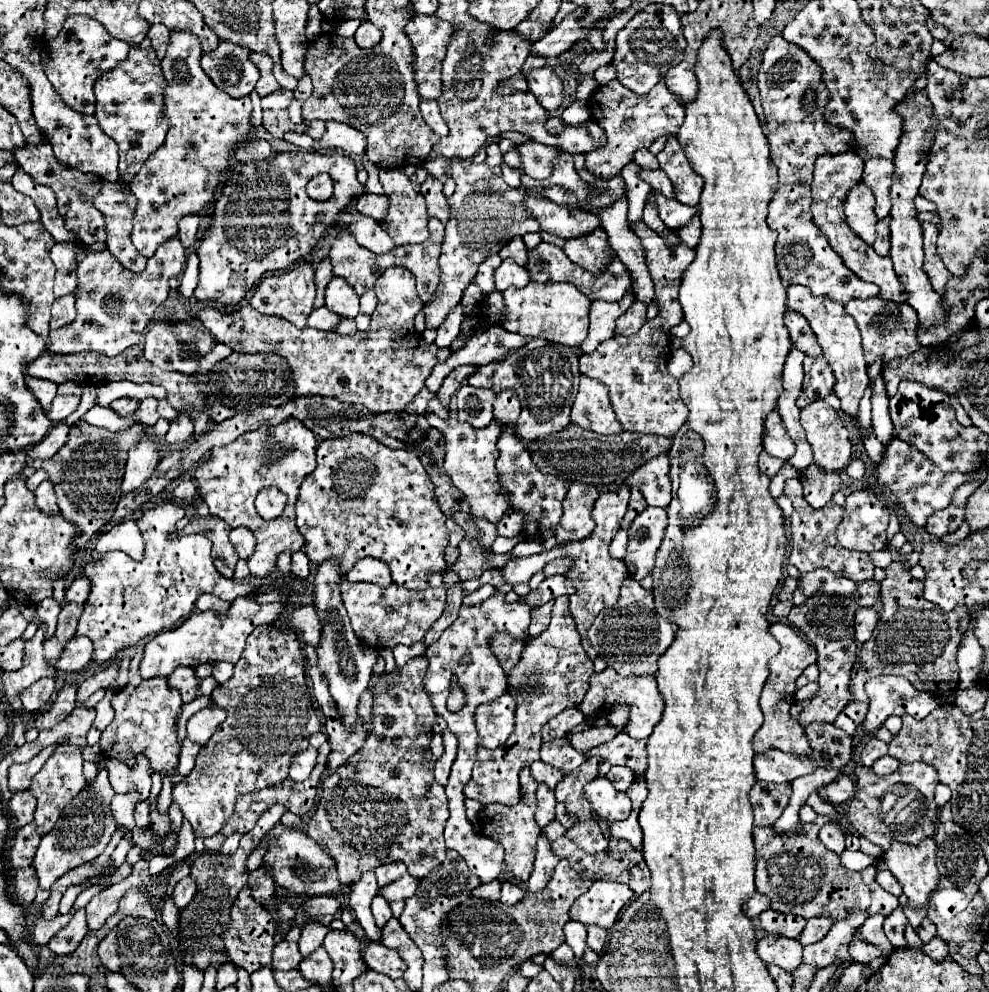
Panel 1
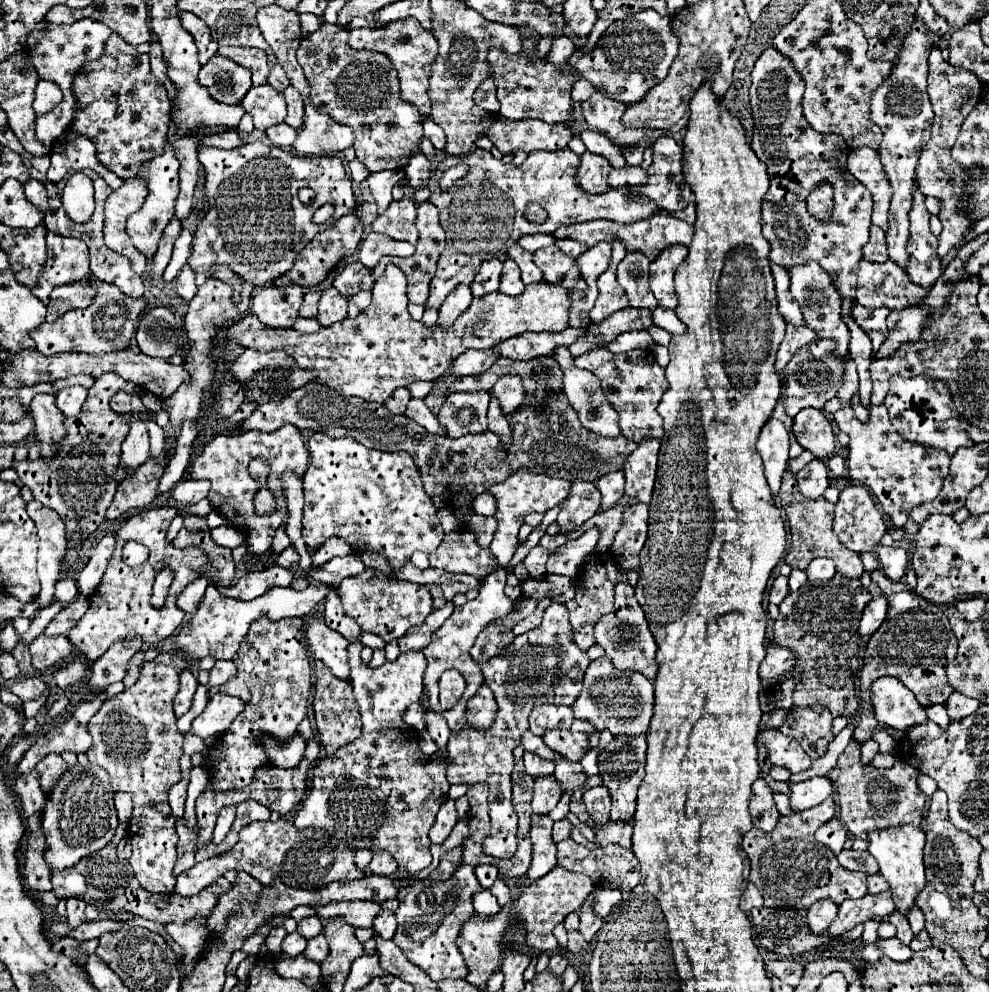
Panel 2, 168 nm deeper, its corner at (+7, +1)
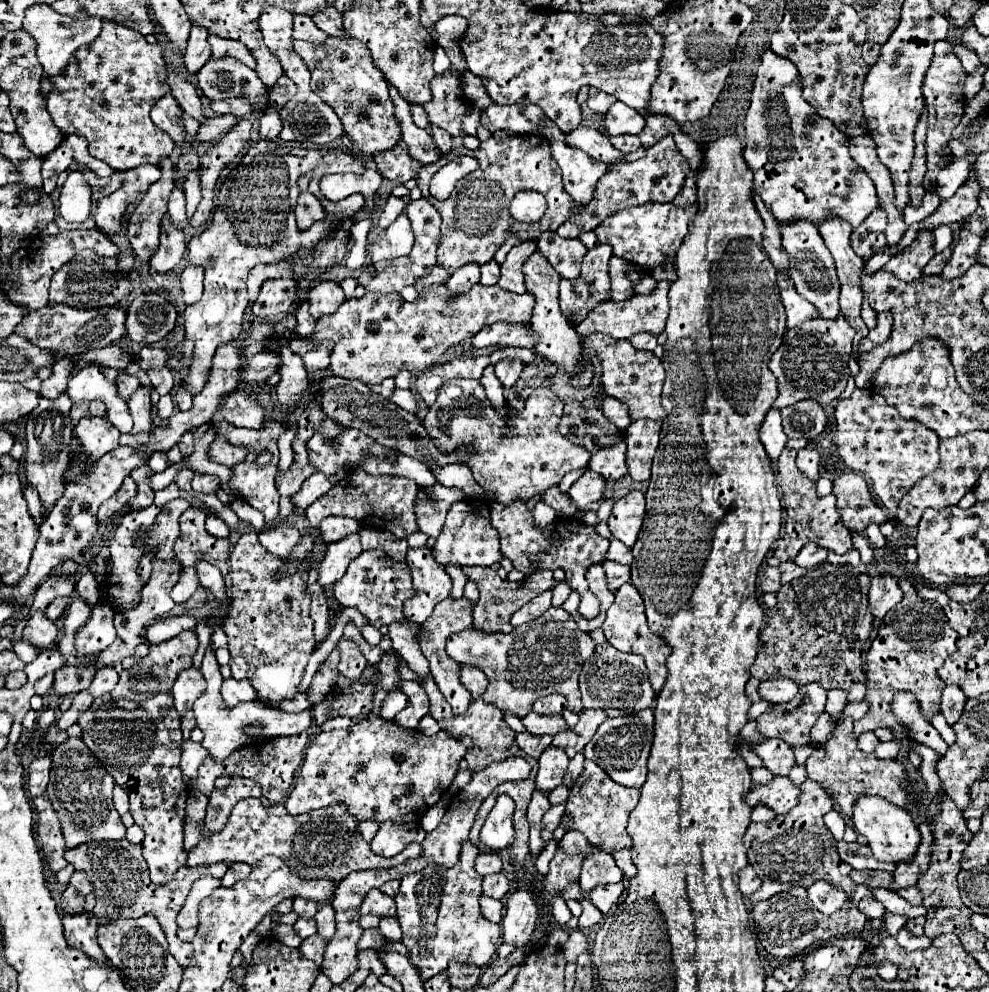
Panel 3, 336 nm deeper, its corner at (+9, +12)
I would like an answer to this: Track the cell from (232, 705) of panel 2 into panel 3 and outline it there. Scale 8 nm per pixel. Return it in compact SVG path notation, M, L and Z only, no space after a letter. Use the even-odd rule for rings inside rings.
M233 677L223 681L221 695L227 707L235 707L237 703L243 703L243 701L257 701L257 691L251 687L251 683L235 681Z

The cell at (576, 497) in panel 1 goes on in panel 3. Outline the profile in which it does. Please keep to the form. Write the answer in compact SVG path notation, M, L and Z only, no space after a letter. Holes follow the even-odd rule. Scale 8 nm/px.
M591 469L569 489L571 501L581 511L585 511L593 503L601 501L603 493L605 493L605 479L601 475L595 475L595 471L591 471Z

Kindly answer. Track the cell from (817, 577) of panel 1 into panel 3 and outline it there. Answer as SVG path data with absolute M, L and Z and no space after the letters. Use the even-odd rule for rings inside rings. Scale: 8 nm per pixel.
M807 543L807 547L803 547L803 549L799 551L799 555L795 557L795 563L797 563L799 567L811 569L811 567L823 563L825 559L827 559L827 549L819 547L819 545L815 545L815 543Z

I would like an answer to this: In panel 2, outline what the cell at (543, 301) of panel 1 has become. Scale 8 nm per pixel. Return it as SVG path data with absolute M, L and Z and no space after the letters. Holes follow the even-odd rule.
M393 264L385 268L373 286L373 302L355 318L341 320L315 334L269 328L255 314L247 314L223 330L229 342L253 350L283 350L295 358L303 370L315 370L317 382L327 384L345 396L359 396L367 402L385 404L391 394L415 380L437 380L445 374L451 360L469 348L491 348L523 332L563 332L569 328L569 290L551 282L535 282L519 296L491 292L473 298L471 306L455 320L449 330L423 326L407 312L407 280Z

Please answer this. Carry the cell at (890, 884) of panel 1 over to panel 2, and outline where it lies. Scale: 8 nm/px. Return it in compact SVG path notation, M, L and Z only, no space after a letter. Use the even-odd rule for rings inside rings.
M873 874L873 876L867 876L867 888L869 888L869 894L881 894L889 890L889 884L881 874Z

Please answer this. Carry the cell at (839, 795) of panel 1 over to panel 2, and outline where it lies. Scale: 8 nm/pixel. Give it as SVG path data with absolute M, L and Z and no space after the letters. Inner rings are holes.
M815 776L791 786L791 806L795 810L813 808L815 804L821 804L825 798L833 796L833 782L827 782L823 776Z

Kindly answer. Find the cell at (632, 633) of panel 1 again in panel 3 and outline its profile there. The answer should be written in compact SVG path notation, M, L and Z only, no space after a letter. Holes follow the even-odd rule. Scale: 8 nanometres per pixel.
M631 583L623 585L619 589L619 593L615 595L615 603L609 607L607 611L607 619L603 621L603 631L607 641L619 649L619 651L629 651L629 653L639 653L645 659L647 665L647 673L653 685L655 695L663 689L665 679L667 679L667 667L665 667L665 659L671 655L671 647L655 633L649 631L647 627L647 619L645 619L645 607L643 607L643 599L639 595L639 591L635 591L635 587Z

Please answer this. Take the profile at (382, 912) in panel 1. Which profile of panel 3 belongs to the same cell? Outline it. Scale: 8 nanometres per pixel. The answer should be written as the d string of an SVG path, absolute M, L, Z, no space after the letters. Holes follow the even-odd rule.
M383 917L379 929L385 935L385 939L391 939L391 943L399 943L401 941L401 927L399 927L399 921L397 919Z

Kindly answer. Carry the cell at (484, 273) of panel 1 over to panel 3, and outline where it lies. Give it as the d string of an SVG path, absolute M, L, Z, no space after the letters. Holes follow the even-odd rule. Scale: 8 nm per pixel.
M493 259L491 263L481 265L481 283L483 285L495 285L499 281L499 265Z

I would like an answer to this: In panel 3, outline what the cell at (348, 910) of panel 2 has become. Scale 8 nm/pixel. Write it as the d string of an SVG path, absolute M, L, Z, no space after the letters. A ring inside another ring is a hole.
M373 889L361 905L361 915L367 915L367 913L379 915L379 917L395 917L397 911L395 911L393 897L381 893L379 889Z

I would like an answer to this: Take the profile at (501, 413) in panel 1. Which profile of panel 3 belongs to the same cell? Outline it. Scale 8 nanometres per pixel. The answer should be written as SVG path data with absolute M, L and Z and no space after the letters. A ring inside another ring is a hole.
M501 359L495 365L495 373L505 389L513 387L513 383L519 379L521 371L523 371L523 363L519 363L519 359Z

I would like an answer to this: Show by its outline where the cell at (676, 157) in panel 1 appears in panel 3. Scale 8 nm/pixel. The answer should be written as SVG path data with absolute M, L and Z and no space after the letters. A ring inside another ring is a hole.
M667 135L659 143L649 147L643 159L637 159L633 163L611 165L607 169L607 173L603 175L603 179L599 179L593 201L581 213L575 213L571 219L567 219L557 229L557 233L565 239L577 239L585 231L595 231L595 227L599 227L599 223L603 223L603 219L607 219L609 215L613 215L621 209L639 207L639 205L649 203L649 201L669 203L683 187L683 181L689 175L689 171L691 169L689 169L687 161L683 159L683 155L679 153L679 149L673 141L673 135Z

